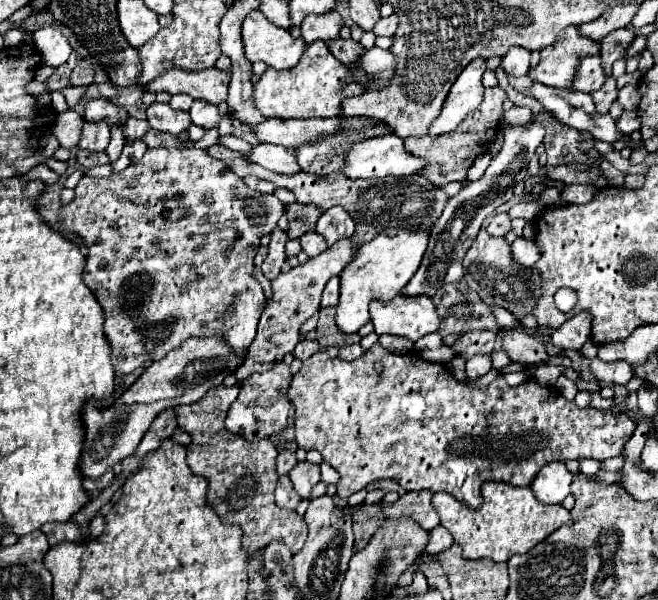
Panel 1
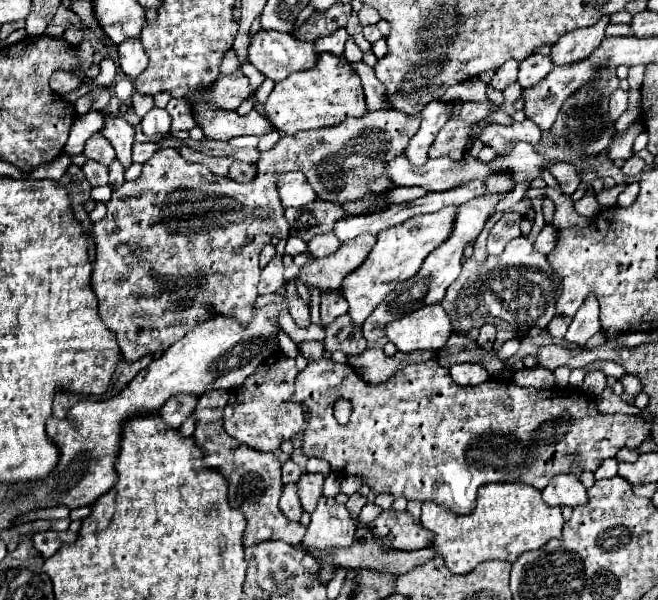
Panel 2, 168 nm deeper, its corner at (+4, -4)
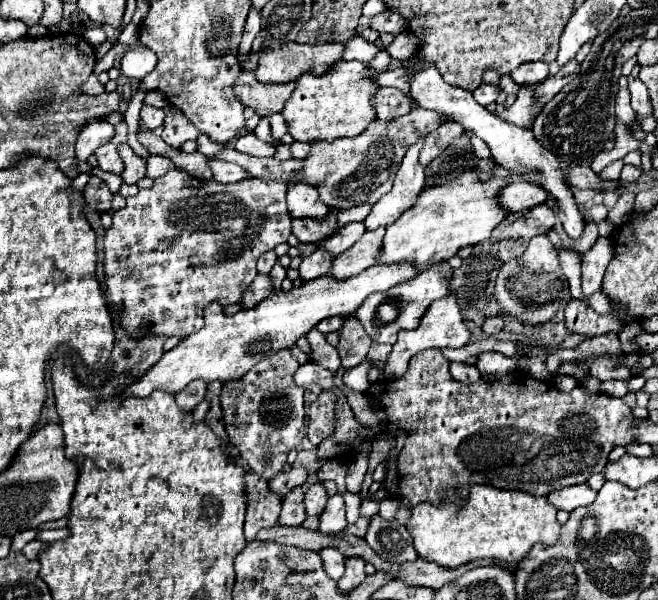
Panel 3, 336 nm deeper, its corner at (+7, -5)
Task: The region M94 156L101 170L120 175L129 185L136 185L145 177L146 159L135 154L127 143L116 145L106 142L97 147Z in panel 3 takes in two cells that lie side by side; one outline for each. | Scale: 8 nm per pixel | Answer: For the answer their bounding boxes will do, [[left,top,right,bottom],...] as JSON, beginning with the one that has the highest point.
[[94,142,124,175],[116,143,146,185]]

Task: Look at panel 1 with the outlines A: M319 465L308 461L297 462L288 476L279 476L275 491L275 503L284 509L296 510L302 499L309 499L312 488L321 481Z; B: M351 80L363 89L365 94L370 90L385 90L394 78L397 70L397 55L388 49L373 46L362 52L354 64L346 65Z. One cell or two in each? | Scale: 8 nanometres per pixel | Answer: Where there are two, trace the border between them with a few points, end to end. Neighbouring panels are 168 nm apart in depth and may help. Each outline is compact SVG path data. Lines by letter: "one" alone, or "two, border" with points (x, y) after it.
A: two, border (286, 476), (289, 478), (293, 488), (303, 498)
B: one

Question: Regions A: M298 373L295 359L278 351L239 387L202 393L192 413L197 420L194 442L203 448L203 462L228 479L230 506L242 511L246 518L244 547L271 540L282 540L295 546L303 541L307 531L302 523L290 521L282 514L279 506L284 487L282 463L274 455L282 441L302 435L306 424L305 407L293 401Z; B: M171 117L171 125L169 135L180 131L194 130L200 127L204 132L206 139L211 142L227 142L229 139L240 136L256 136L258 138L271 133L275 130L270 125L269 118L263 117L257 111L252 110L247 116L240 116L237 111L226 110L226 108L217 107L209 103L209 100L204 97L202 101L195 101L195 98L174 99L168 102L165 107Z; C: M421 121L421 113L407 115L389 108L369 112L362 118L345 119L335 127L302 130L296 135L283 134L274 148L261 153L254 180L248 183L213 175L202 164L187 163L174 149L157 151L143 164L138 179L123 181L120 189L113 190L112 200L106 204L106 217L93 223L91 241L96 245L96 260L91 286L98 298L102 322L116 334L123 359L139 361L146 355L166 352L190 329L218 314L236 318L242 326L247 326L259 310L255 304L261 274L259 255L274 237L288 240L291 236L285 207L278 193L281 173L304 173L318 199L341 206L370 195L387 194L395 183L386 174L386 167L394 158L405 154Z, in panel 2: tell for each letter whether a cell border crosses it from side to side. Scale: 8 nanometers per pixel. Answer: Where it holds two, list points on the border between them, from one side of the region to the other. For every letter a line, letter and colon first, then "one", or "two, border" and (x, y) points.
A: two, border (228, 390), (228, 399), (222, 411), (224, 429), (240, 443), (263, 453), (273, 454)
B: two, border (191, 99), (190, 110), (197, 126)
C: one

